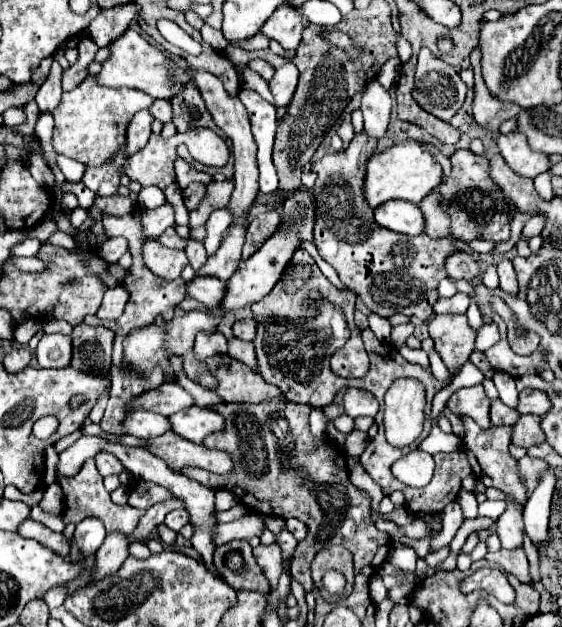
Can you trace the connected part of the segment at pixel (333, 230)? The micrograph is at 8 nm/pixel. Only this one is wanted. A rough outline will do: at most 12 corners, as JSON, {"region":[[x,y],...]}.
{"region":[[377,140],[311,164],[313,242],[371,312],[429,320],[453,240],[377,226]]}

